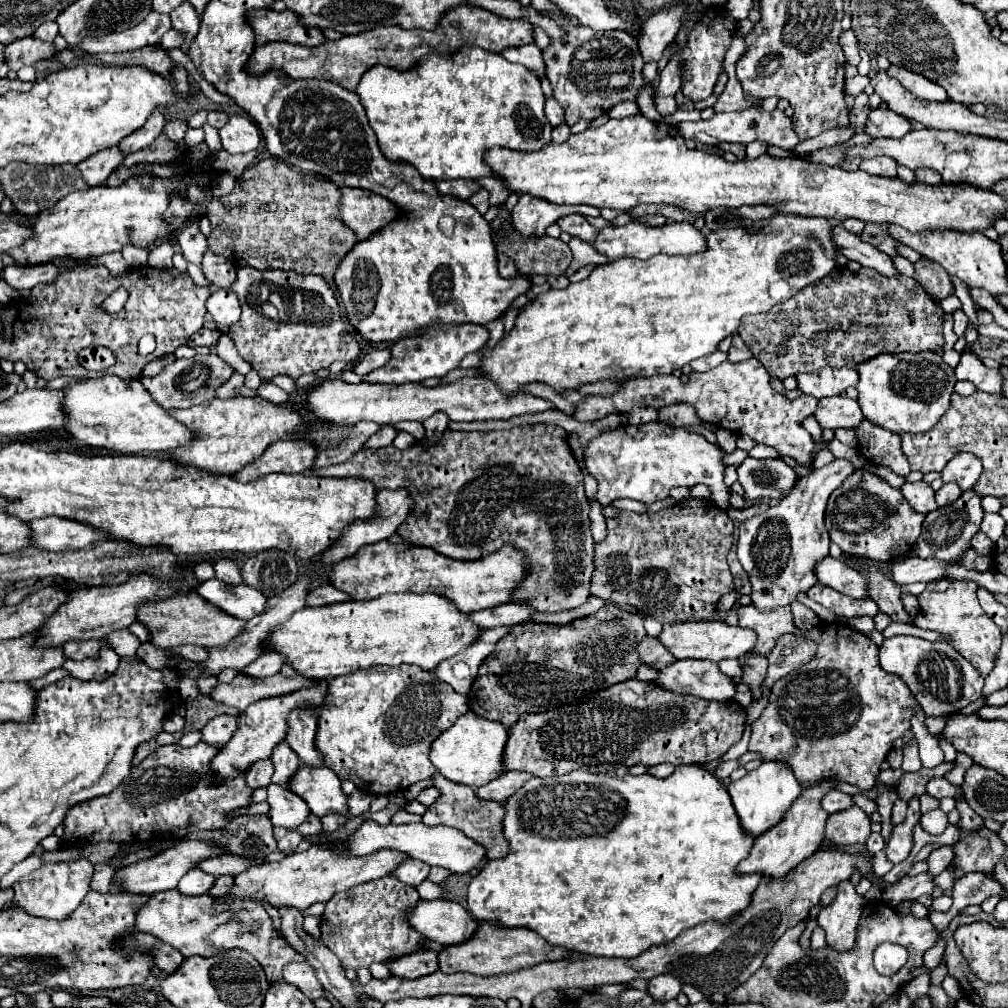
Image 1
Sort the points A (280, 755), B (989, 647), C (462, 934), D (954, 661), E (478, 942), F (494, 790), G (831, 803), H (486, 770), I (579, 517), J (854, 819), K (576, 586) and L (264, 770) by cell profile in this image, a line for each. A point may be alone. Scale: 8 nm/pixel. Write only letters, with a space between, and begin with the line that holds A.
A
B
C
D
E
F
G
H
I K
J
L

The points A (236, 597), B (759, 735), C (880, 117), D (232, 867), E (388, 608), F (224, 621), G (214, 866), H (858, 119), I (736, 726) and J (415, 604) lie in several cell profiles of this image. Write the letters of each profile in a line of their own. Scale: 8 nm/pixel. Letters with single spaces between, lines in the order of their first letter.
A
B
C
D G
E J
F
H
I

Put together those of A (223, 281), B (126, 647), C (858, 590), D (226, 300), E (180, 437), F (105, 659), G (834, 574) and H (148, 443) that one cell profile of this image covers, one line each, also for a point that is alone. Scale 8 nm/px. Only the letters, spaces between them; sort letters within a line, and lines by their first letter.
A
B
C G
D
E H
F

